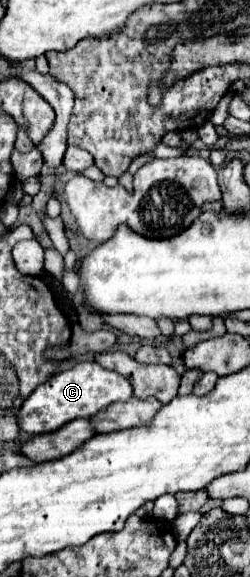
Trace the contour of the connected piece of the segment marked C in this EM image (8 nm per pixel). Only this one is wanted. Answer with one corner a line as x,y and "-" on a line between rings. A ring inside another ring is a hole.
81,361
75,367
55,373
49,377
45,383
41,383
21,405
17,413
17,425
21,431
29,435
39,435
39,433
49,433
65,423
79,419
79,417
91,417
99,409
105,409
107,405
115,401
125,401
133,395
131,383
121,377
115,371
103,369
95,361

